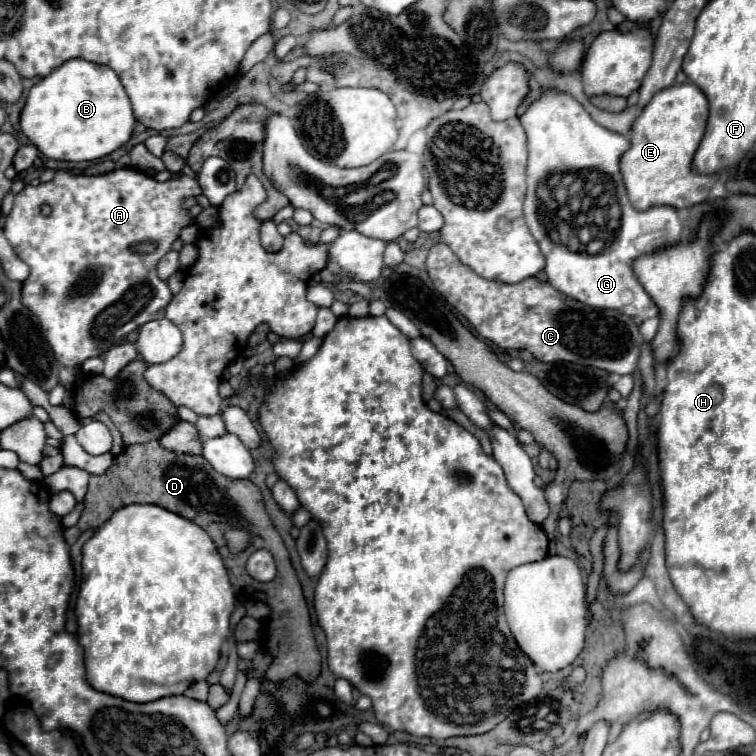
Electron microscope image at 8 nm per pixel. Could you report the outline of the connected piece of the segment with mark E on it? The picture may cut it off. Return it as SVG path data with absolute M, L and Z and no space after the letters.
M692 82L668 86L652 96L630 128L630 148L620 156L620 172L634 208L652 206L692 208L708 198L718 176L700 176L692 172L692 156L704 136L708 118L708 100Z

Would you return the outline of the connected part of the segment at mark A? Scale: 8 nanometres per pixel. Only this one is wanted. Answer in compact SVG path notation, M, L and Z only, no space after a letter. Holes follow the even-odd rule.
M120 168L98 176L72 176L68 170L58 170L54 180L26 186L16 194L4 234L14 252L30 266L30 276L22 282L20 300L38 316L42 332L58 362L66 368L78 368L84 360L102 356L114 344L126 340L142 324L164 316L172 292L168 284L158 278L156 266L158 260L172 250L180 230L196 222L196 216L192 216L182 202L200 194L200 184L192 176L180 174L168 182L158 182L154 176L136 168ZM44 204L52 210L48 216L40 210ZM144 240L158 244L152 254L136 254L130 250L130 244Z

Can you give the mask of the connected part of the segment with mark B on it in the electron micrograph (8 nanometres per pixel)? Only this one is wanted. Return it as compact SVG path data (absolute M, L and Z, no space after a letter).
M68 60L34 84L20 116L20 128L32 144L44 156L64 162L92 162L112 154L130 140L134 124L132 104L118 74L86 60Z

